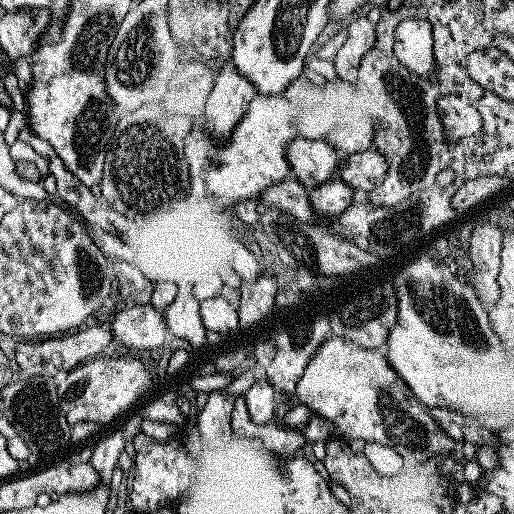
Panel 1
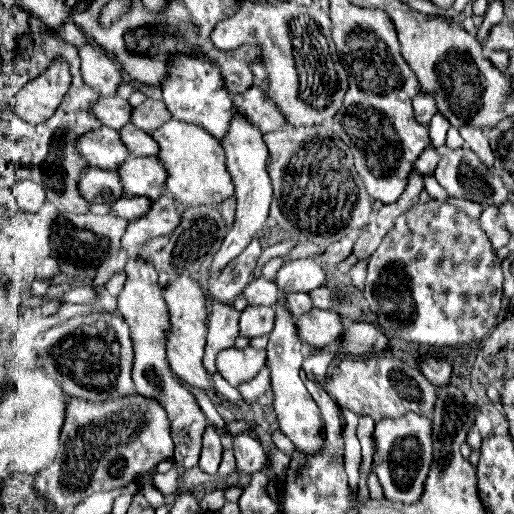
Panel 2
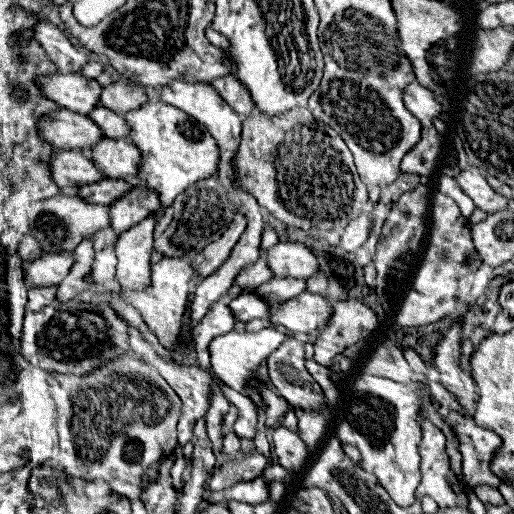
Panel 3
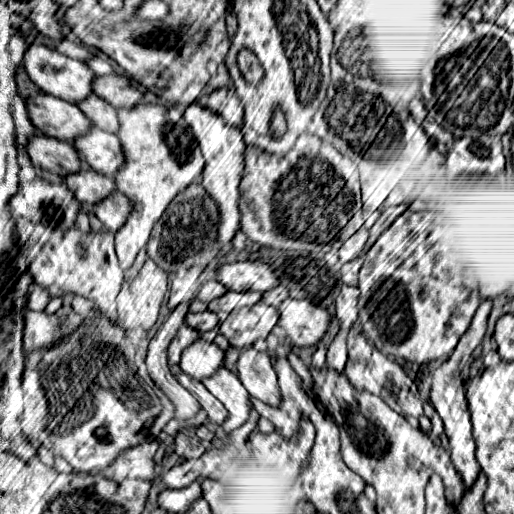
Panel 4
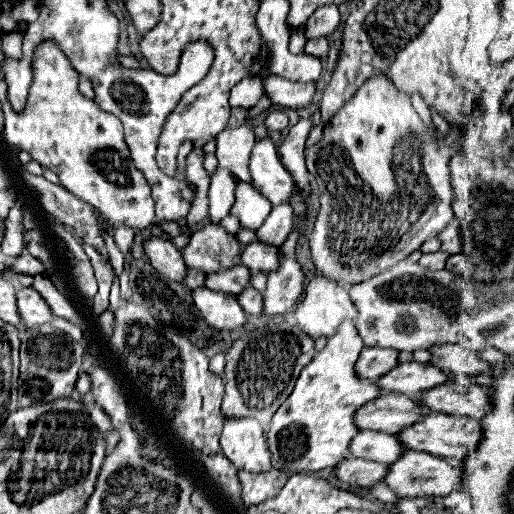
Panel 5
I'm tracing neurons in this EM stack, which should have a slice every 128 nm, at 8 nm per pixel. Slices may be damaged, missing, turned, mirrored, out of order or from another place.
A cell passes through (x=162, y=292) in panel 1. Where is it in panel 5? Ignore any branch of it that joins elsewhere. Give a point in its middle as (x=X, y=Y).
(x=232, y=281)

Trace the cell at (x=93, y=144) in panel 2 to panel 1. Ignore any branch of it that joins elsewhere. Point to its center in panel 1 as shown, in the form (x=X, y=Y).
(x=354, y=131)

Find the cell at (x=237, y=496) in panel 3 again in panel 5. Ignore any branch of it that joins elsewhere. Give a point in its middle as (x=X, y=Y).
(x=321, y=23)

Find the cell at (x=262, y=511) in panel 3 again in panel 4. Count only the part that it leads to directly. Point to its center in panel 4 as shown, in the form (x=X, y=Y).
(x=216, y=495)

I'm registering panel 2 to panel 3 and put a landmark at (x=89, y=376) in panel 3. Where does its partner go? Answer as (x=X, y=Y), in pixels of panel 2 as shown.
(x=84, y=388)

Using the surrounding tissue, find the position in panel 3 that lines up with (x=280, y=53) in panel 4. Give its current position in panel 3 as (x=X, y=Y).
(x=264, y=42)

